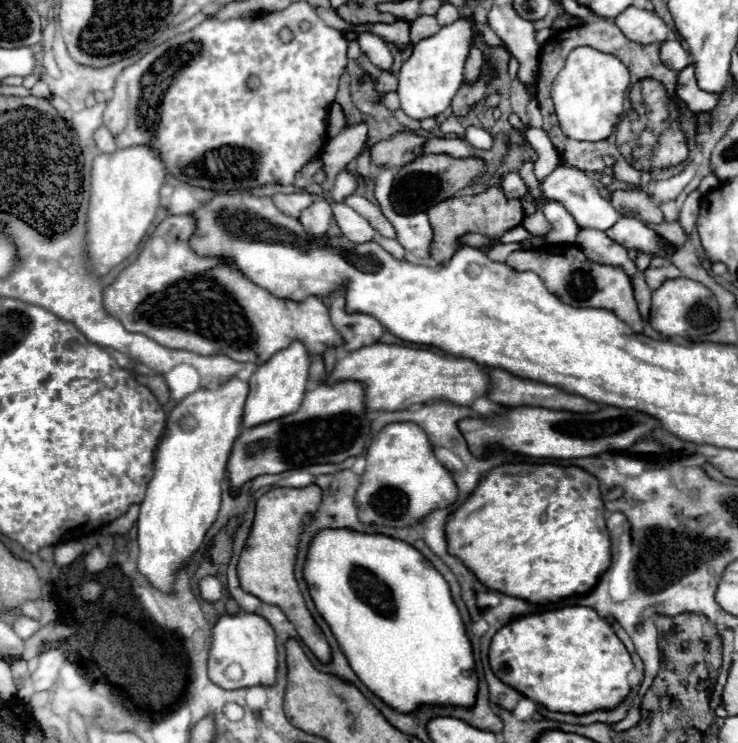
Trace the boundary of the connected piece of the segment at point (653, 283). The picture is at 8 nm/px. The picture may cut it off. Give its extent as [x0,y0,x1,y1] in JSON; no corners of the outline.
[644,264,682,290]

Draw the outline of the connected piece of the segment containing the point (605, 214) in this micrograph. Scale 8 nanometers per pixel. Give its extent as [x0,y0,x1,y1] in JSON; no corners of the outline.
[540,164,620,232]

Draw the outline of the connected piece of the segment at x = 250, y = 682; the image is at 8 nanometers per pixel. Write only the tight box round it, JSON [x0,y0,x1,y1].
[208,614,276,688]

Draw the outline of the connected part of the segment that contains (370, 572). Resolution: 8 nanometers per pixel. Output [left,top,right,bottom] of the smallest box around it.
[302,528,478,712]

